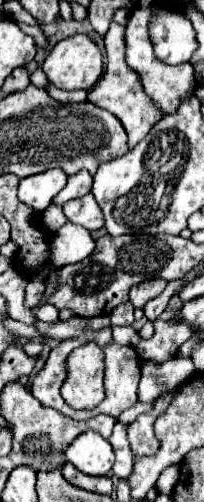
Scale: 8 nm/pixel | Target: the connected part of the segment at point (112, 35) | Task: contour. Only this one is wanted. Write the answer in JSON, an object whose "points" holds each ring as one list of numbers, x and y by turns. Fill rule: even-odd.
{"points":[[111,24,111,28,105,34,107,68,105,68,99,84,95,84,95,88,89,92,89,102,95,104,95,106,101,106,103,110,109,110,111,114,115,114,121,120,121,124,127,132,128,146,133,148,147,136,151,126,155,122,159,122,159,118,163,114,153,104,153,100,145,94,145,90,141,86,141,80,139,80,139,74,125,64,125,36,123,36,123,32,125,32,125,26]]}

